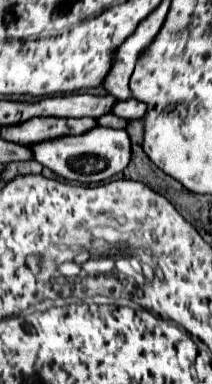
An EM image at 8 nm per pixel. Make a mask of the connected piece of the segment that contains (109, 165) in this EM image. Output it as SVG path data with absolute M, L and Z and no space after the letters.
M98 126L80 136L60 136L32 144L30 150L36 162L50 168L54 174L62 176L64 180L80 184L98 184L110 180L112 176L122 172L130 162L130 142L126 130L98 128Z

